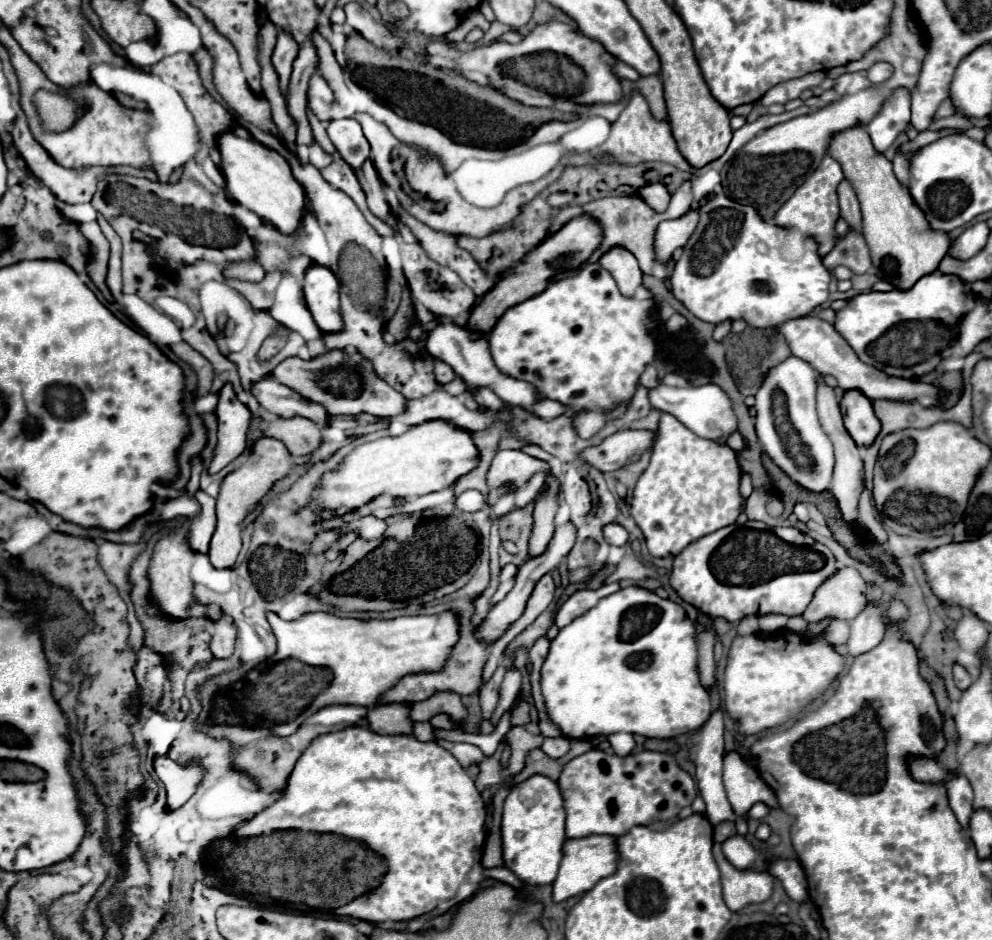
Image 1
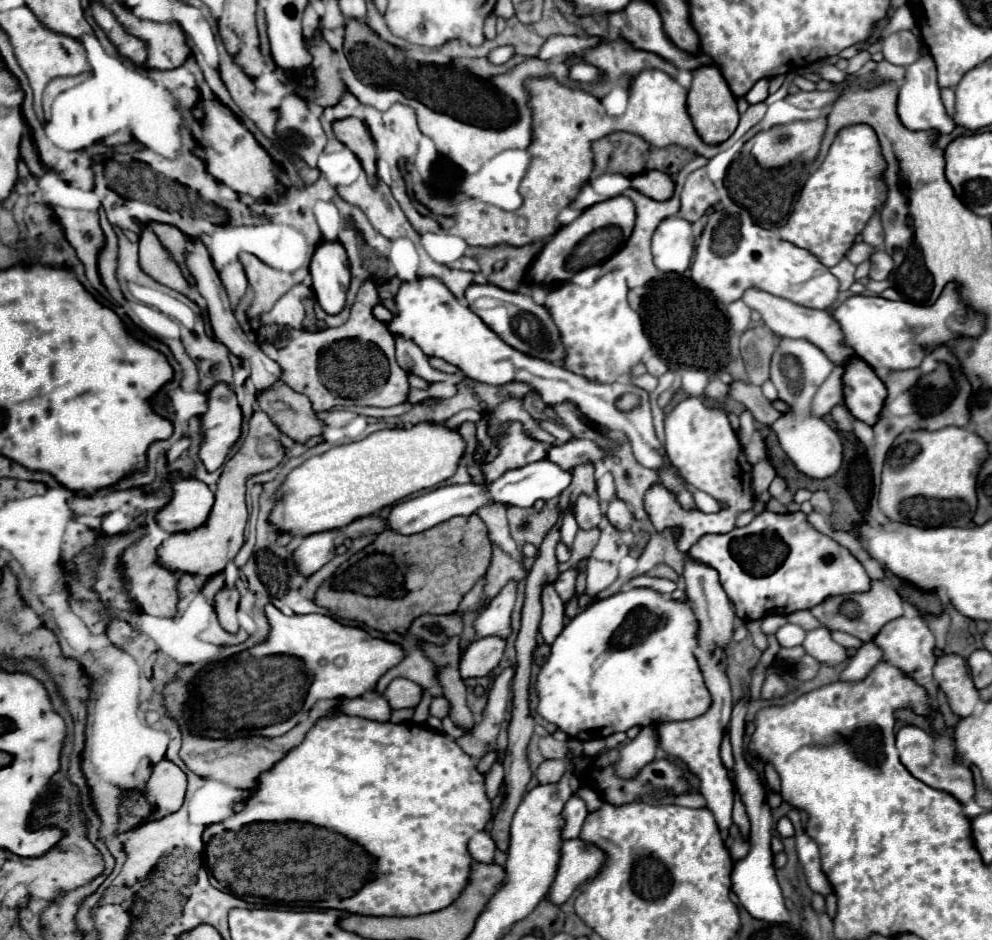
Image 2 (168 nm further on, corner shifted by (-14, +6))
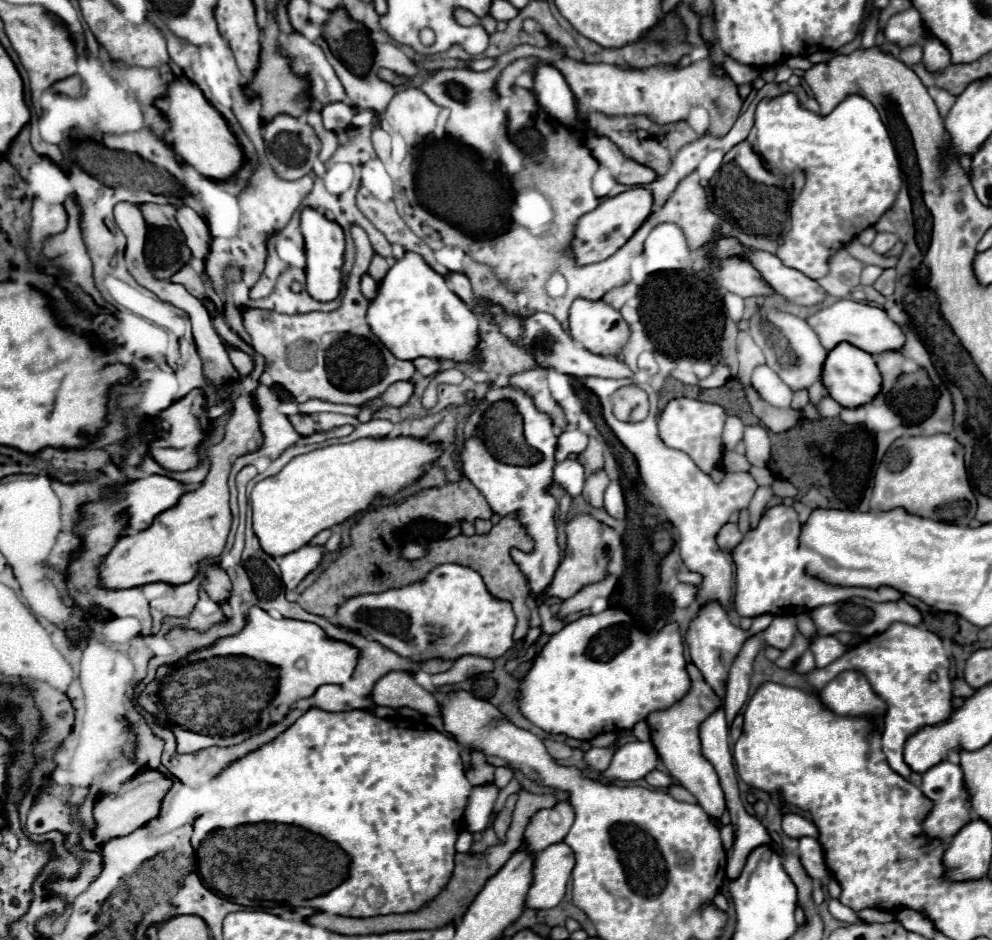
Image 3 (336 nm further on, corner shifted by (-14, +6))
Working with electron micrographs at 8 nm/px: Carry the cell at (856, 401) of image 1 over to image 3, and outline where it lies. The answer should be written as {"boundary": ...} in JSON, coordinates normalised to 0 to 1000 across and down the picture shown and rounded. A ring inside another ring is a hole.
{"boundary":[[[853,364],[845,366],[841,372],[835,374],[835,381],[829,394],[829,406],[835,413],[835,419],[853,434],[871,432],[879,428],[889,415],[889,400],[885,396],[881,381],[875,374],[869,374],[867,370],[861,370],[859,366],[853,366]]]}

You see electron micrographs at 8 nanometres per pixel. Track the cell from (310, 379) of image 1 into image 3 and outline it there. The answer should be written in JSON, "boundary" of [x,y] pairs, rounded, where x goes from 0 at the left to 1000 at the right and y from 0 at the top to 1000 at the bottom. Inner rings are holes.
{"boundary":[[[355,238],[353,243],[355,255],[359,260],[359,279],[349,300],[349,311],[345,317],[345,326],[337,332],[313,332],[313,334],[280,334],[270,330],[244,330],[248,353],[254,360],[254,370],[268,381],[268,390],[263,405],[268,411],[281,410],[290,415],[298,428],[308,426],[327,426],[337,430],[355,430],[355,432],[367,432],[373,426],[379,426],[387,419],[387,415],[403,404],[413,404],[417,398],[417,387],[411,383],[401,383],[395,379],[395,374],[373,353],[373,347],[369,345],[369,330],[373,321],[363,311],[363,296],[369,291],[373,277],[377,272],[377,266],[373,262],[373,255],[361,238]]]}

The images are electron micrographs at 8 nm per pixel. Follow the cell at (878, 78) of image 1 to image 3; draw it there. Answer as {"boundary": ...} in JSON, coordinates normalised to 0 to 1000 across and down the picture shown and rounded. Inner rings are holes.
{"boundary":[[[921,9],[901,15],[891,32],[891,38],[895,45],[899,45],[907,51],[915,51],[915,49],[929,45],[931,43],[931,28],[929,28],[927,15]]]}

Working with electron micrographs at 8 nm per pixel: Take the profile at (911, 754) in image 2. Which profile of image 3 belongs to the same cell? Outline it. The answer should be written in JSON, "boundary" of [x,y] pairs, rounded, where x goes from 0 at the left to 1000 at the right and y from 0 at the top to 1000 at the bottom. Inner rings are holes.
{"boundary":[[[905,662],[899,664],[893,672],[873,679],[869,685],[855,691],[849,700],[845,700],[837,709],[829,713],[819,713],[815,717],[815,726],[823,734],[829,734],[841,719],[845,719],[851,713],[869,715],[879,728],[881,736],[895,749],[889,777],[891,802],[895,806],[895,813],[899,815],[901,821],[917,830],[919,821],[917,817],[913,817],[913,811],[909,809],[909,791],[913,791],[913,783],[917,783],[917,779],[925,779],[925,774],[929,774],[933,766],[948,766],[946,757],[960,755],[960,723],[956,719],[956,711],[958,704],[946,674],[938,672],[929,664],[917,666]],[[940,715],[946,717],[944,723],[938,723]]]}

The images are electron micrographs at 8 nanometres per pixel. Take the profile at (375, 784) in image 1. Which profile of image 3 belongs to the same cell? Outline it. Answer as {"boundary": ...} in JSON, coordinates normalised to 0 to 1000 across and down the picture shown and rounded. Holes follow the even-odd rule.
{"boundary":[[[313,753],[304,764],[300,764],[286,781],[282,781],[276,789],[264,794],[258,800],[252,800],[250,804],[238,809],[236,813],[232,813],[218,830],[220,834],[220,845],[222,845],[222,857],[208,866],[202,868],[196,877],[196,889],[194,889],[194,900],[200,900],[208,887],[212,887],[216,881],[236,881],[236,879],[244,879],[244,877],[260,877],[260,874],[284,874],[284,877],[296,877],[296,879],[304,879],[313,885],[319,885],[323,889],[327,889],[329,894],[335,894],[339,898],[343,898],[343,902],[347,902],[353,911],[355,911],[355,919],[353,919],[353,932],[349,938],[345,938],[341,945],[337,945],[335,949],[308,957],[306,964],[319,966],[323,970],[331,970],[331,972],[343,972],[343,974],[357,974],[357,977],[369,977],[369,974],[387,974],[393,970],[413,970],[413,966],[423,966],[425,962],[429,962],[429,957],[438,957],[438,953],[442,953],[442,949],[446,949],[446,940],[450,940],[450,936],[454,936],[454,923],[458,923],[458,906],[460,906],[460,894],[464,883],[468,881],[468,864],[470,864],[470,855],[472,855],[472,847],[476,843],[476,834],[472,832],[470,823],[468,823],[468,813],[464,806],[464,798],[462,798],[462,789],[458,785],[452,785],[448,781],[444,781],[438,774],[429,774],[427,770],[415,770],[409,774],[403,774],[399,770],[395,770],[393,766],[381,764],[375,757],[369,755],[353,755],[353,757],[329,757],[323,753]],[[371,945],[381,945],[385,949],[385,957],[379,957],[377,964],[371,962],[369,947]]]}

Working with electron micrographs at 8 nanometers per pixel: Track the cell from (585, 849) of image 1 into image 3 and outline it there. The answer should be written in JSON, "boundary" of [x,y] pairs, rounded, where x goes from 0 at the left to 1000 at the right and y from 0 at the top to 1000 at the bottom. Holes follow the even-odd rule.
{"boundary":[[[571,896],[552,900],[540,909],[538,938],[530,955],[530,964],[546,968],[558,966],[571,951],[575,928],[579,926],[579,906]]]}

